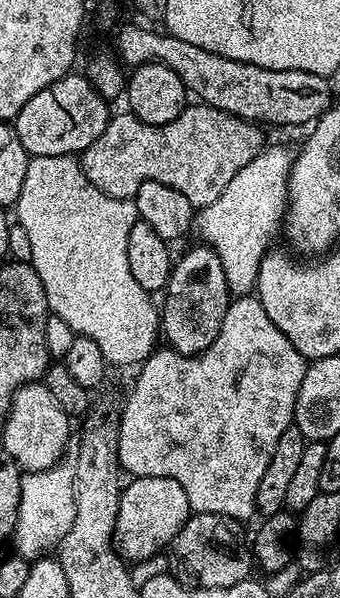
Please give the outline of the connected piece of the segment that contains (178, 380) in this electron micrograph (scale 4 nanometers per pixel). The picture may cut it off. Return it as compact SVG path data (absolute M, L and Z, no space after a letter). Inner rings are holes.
M256 296L234 297L227 308L227 316L223 316L223 328L219 328L219 336L215 336L215 344L211 344L211 348L207 348L202 354L191 355L180 354L168 348L157 348L140 364L137 383L134 384L129 399L124 399L121 424L117 427L117 461L122 471L139 478L167 476L176 480L183 492L187 492L190 511L218 514L234 520L254 517L257 508L255 492L259 492L259 480L263 480L263 472L267 472L267 464L271 464L271 455L275 453L275 443L279 436L283 436L285 429L293 425L295 400L299 396L299 384L303 384L306 365L307 360L295 348L295 344L291 344L291 340L287 340L287 336L283 336L283 332L275 328L271 316L267 316L263 304Z

